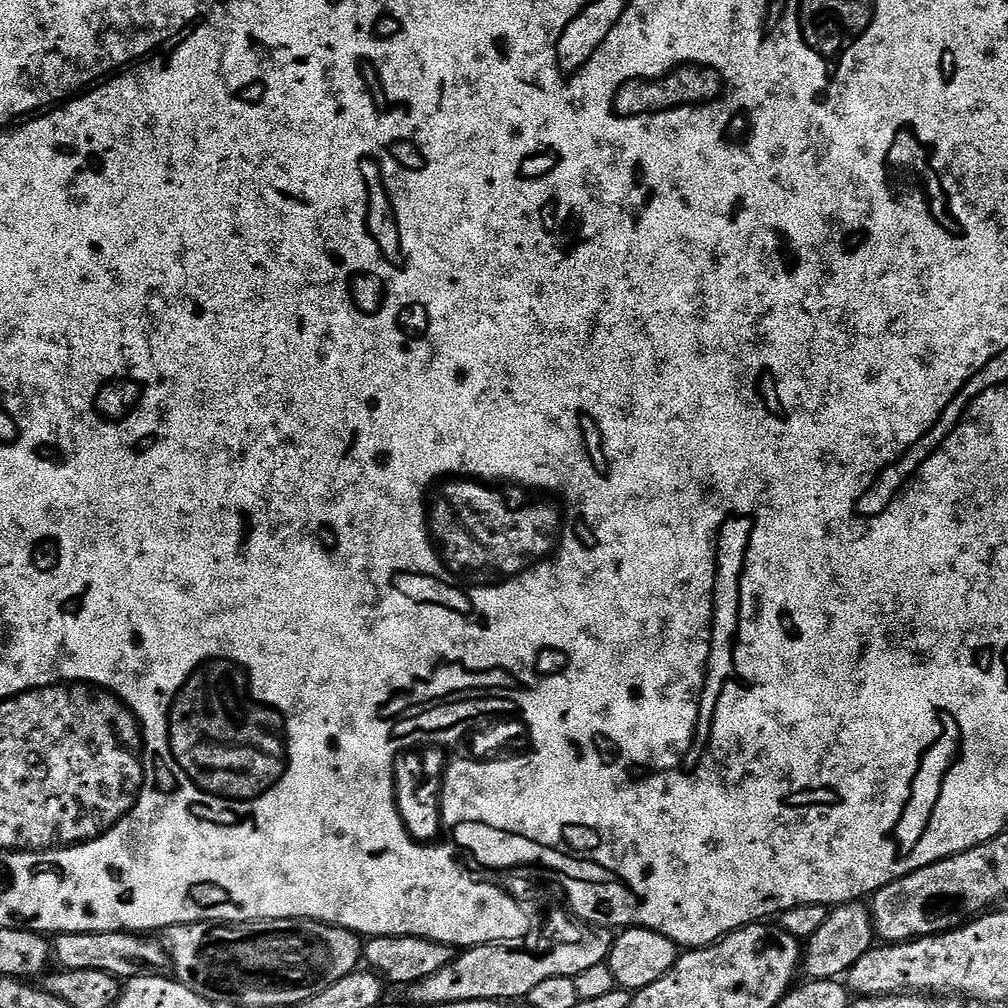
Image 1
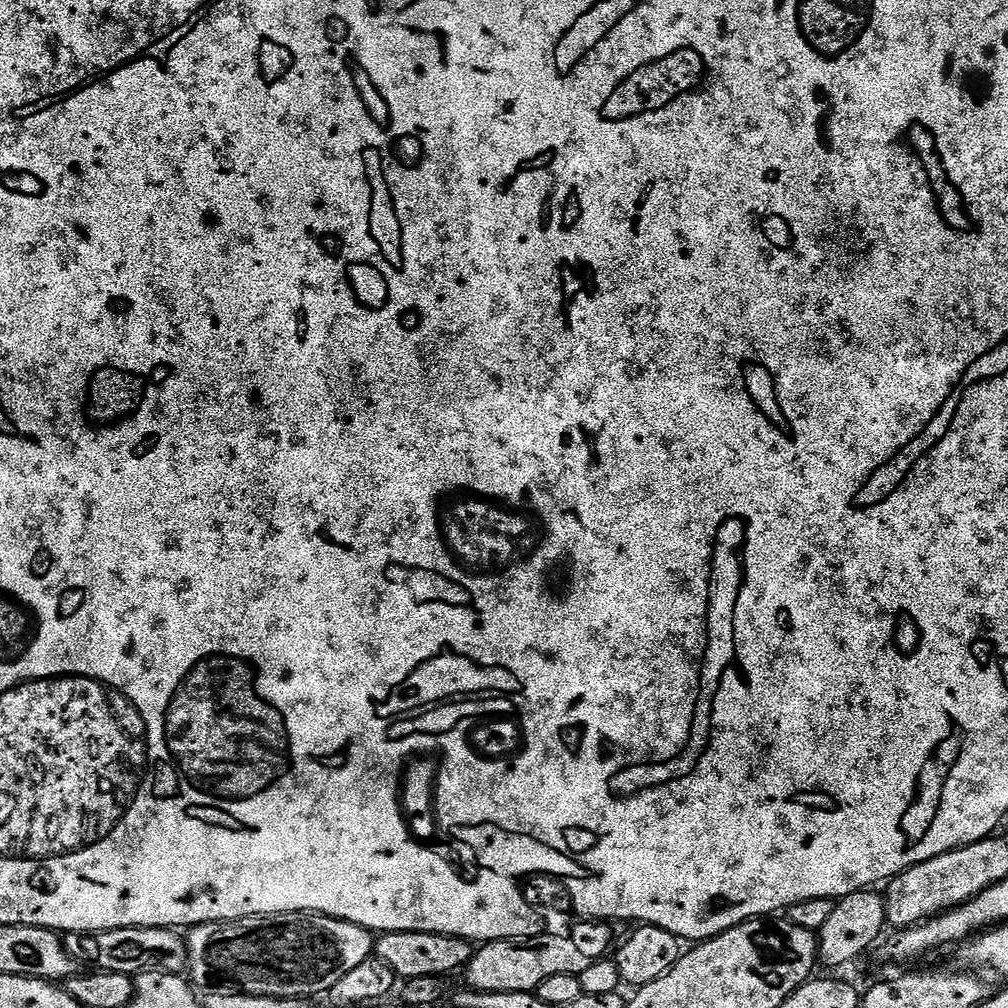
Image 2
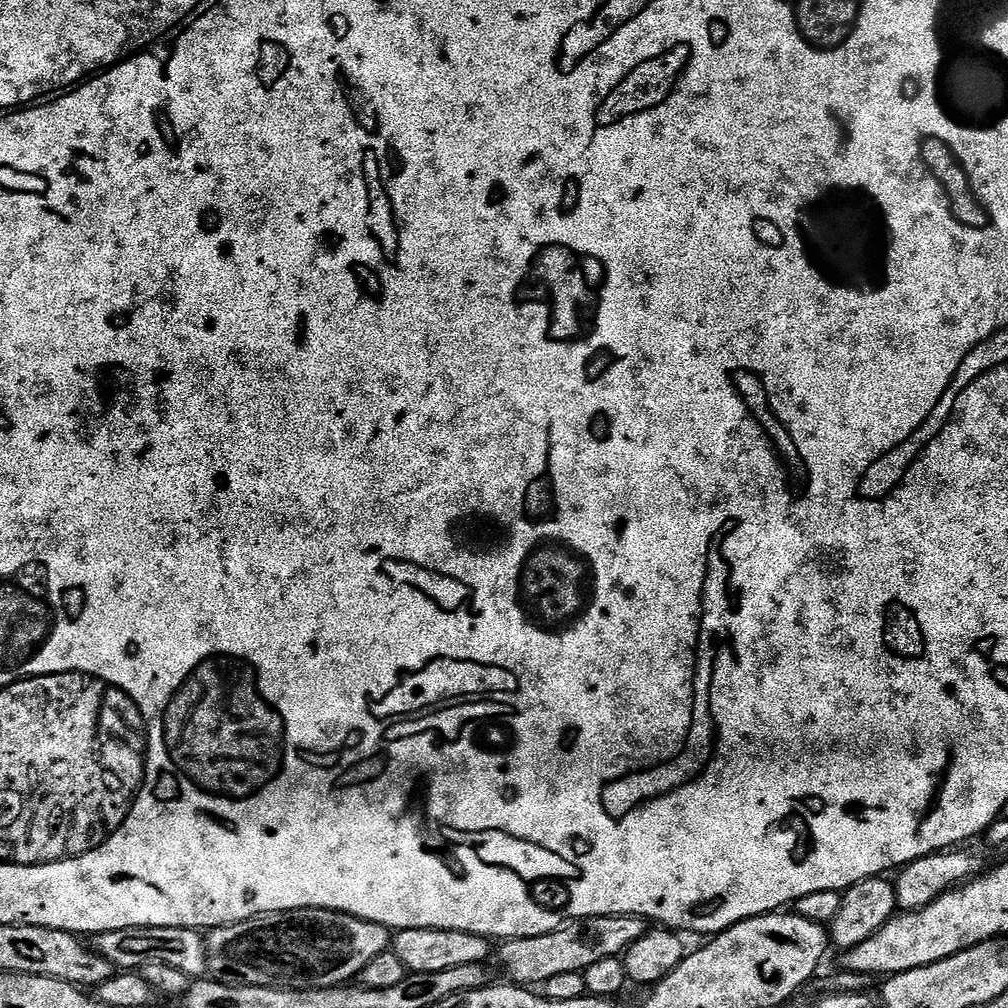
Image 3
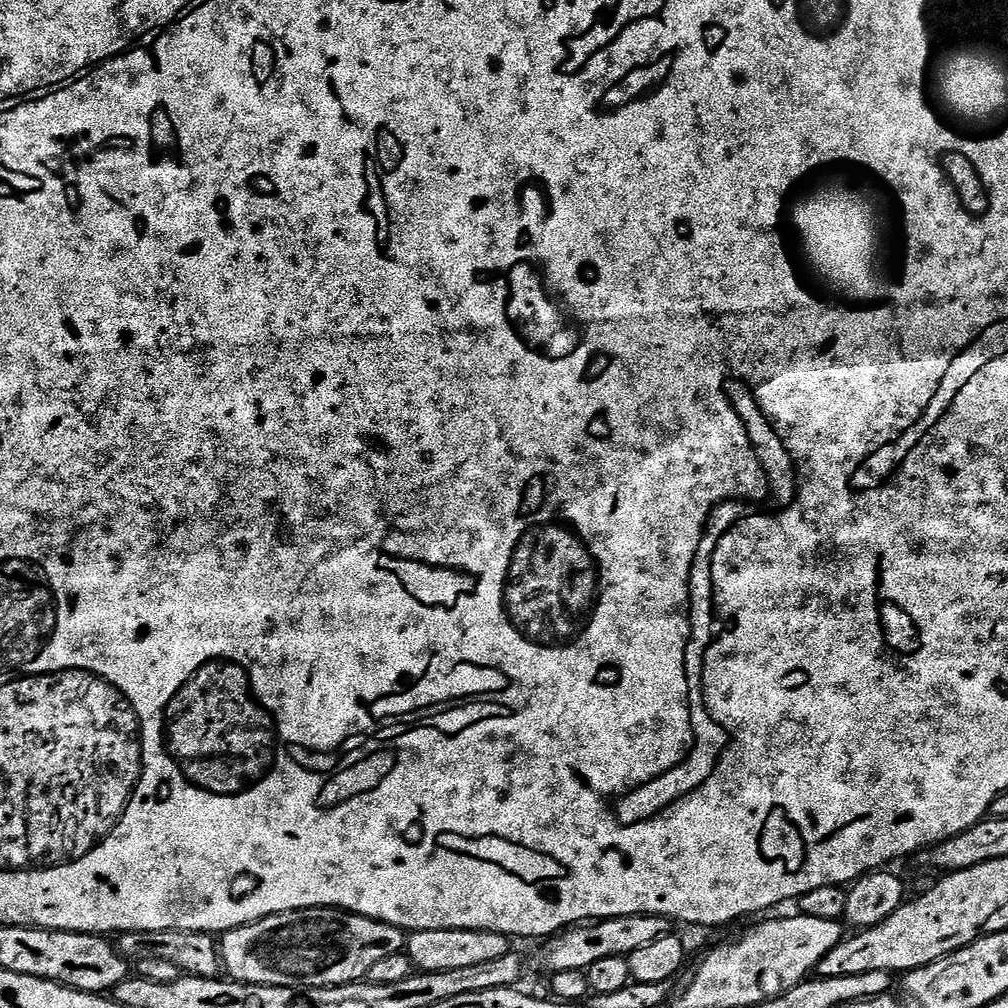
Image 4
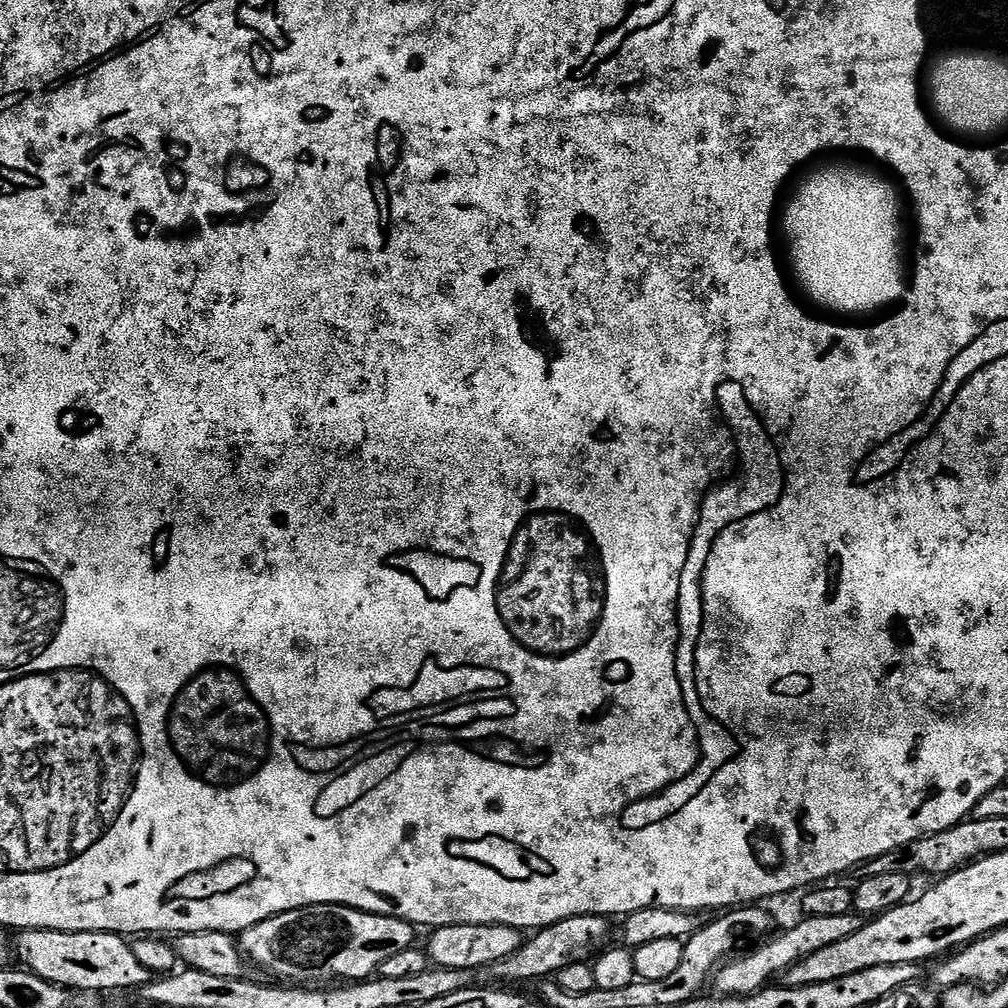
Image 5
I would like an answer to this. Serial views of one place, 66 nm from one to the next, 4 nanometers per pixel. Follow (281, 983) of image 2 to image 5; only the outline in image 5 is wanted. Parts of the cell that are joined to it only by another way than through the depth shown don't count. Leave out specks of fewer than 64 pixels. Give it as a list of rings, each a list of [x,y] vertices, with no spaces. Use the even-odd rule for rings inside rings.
[[[311,904],[305,908],[295,908],[277,916],[266,918],[245,932],[239,933],[238,943],[241,953],[249,961],[253,960],[260,968],[273,972],[273,977],[284,982],[312,982],[316,972],[325,972],[328,976],[341,976],[344,982],[359,982],[375,977],[382,962],[394,958],[396,954],[413,947],[417,929],[402,918],[379,916],[373,912],[364,912],[361,908],[348,908],[345,904]]]

